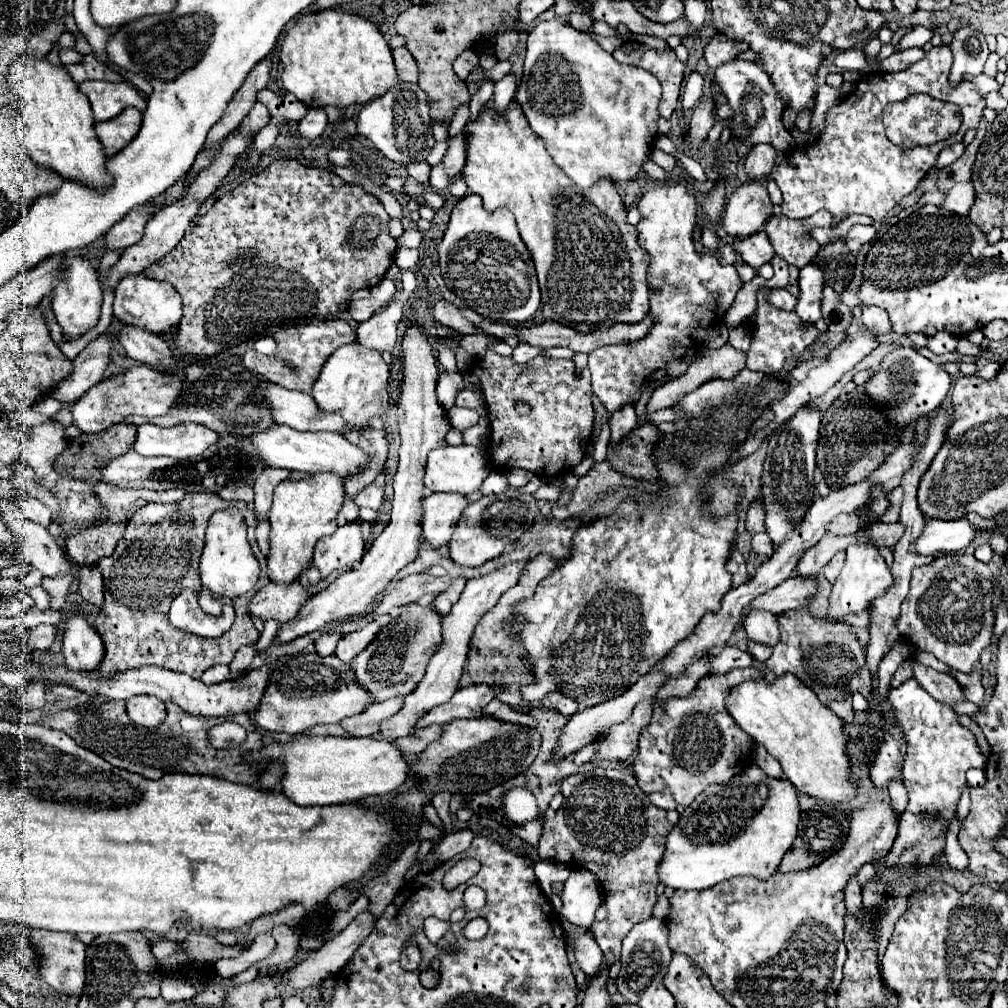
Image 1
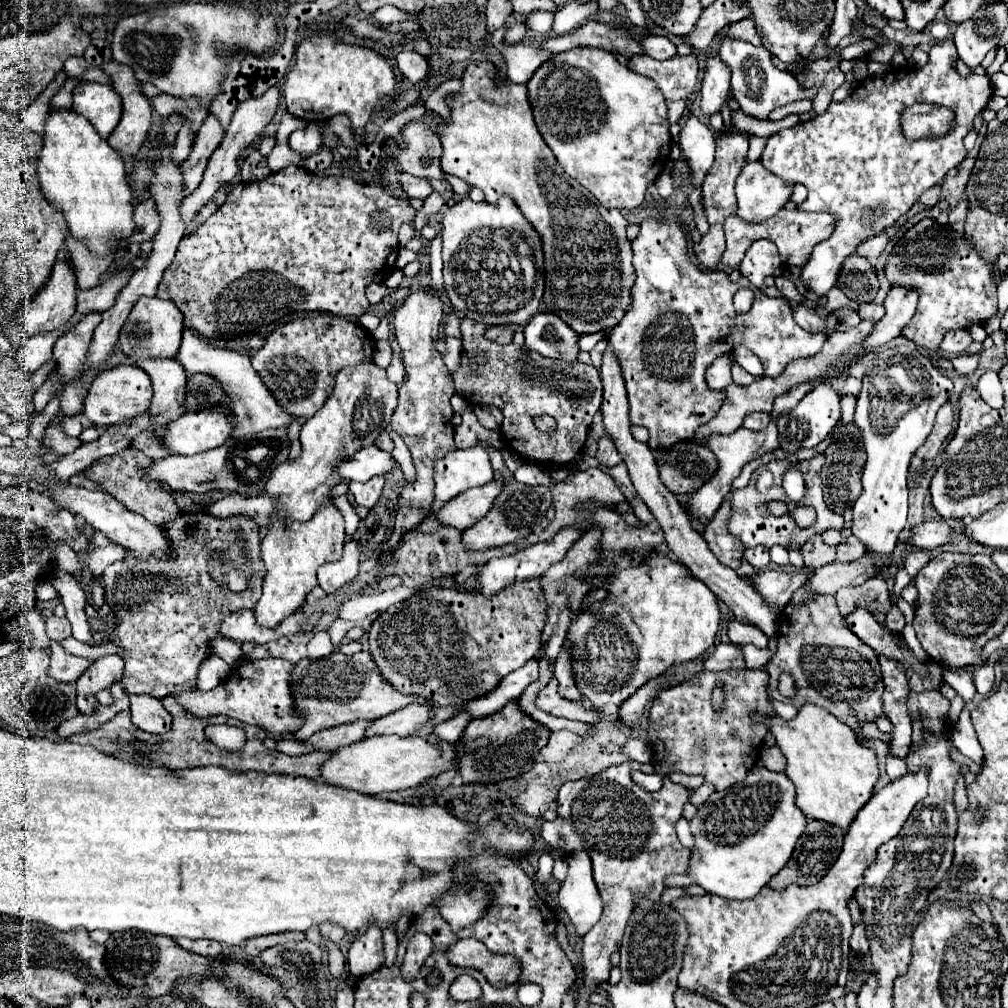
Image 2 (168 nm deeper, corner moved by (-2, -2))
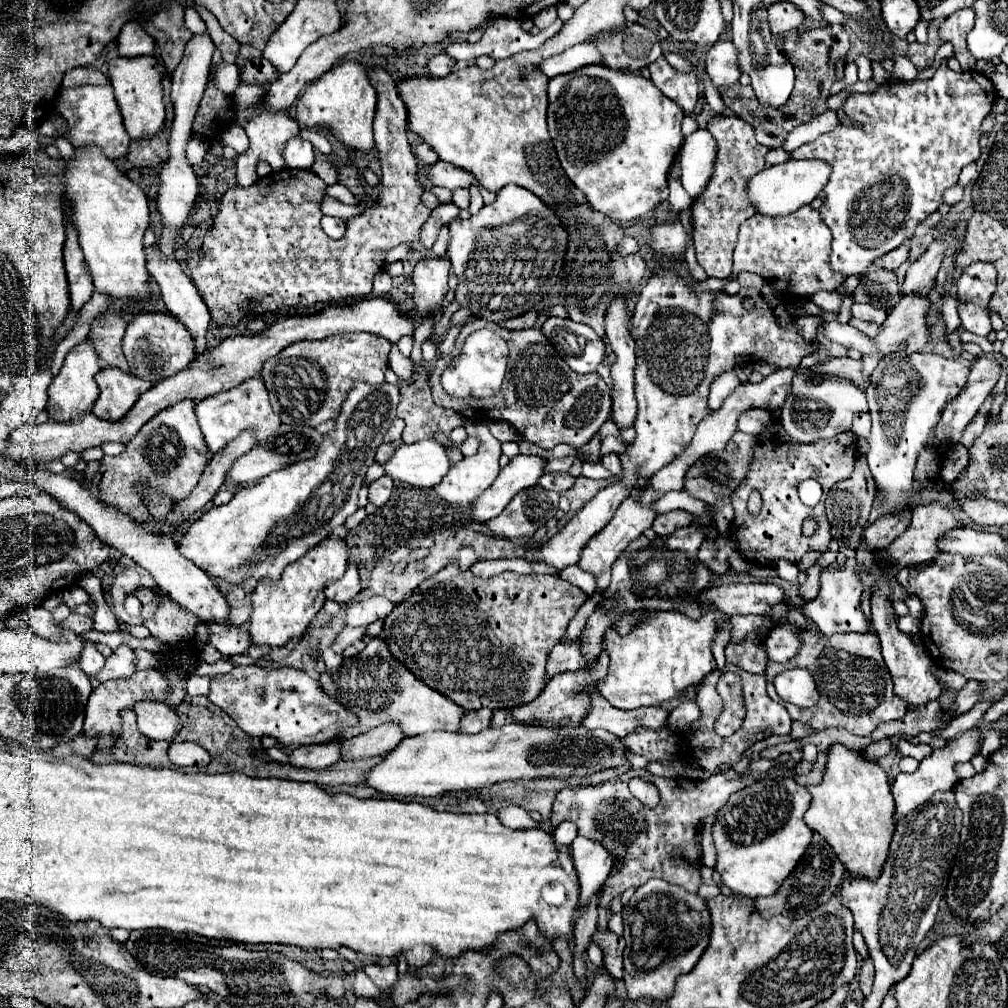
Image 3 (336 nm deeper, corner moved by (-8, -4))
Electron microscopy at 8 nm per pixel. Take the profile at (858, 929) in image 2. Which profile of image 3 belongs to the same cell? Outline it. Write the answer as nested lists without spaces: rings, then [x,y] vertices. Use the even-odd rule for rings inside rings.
[[[862,960],[862,968],[860,968],[860,990],[864,996],[868,996],[872,992],[872,980],[874,980],[874,964],[872,960]]]

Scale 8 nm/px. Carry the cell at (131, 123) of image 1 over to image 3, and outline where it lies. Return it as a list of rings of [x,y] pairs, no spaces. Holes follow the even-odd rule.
[[[136,56],[136,58],[114,58],[108,62],[108,74],[110,74],[110,84],[114,86],[116,102],[122,110],[124,116],[124,126],[126,132],[130,134],[132,140],[138,138],[150,138],[154,136],[166,118],[164,112],[164,100],[162,100],[162,78],[164,70],[154,56]]]

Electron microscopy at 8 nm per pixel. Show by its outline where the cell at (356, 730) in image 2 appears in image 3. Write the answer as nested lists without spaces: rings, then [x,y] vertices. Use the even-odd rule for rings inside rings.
[[[340,742],[336,744],[310,744],[290,752],[290,764],[296,768],[324,770],[340,760]]]

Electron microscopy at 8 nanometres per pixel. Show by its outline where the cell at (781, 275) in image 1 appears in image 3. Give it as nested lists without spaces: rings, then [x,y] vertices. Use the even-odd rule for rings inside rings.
[[[818,292],[810,300],[816,306],[820,306],[824,312],[838,314],[840,312],[840,306],[842,306],[842,296],[844,296],[844,292]]]

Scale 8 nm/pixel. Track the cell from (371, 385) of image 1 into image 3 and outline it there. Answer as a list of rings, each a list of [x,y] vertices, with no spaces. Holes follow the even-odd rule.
[[[356,382],[348,392],[346,402],[342,404],[342,412],[336,418],[336,428],[324,436],[324,442],[320,444],[314,458],[272,472],[256,486],[238,490],[228,504],[206,510],[188,526],[186,534],[182,536],[182,556],[202,568],[206,574],[222,578],[234,586],[242,586],[246,578],[268,578],[272,582],[278,580],[286,564],[292,564],[292,560],[298,560],[308,552],[308,548],[320,544],[326,536],[332,534],[334,528],[342,526],[346,518],[358,510],[358,490],[366,478],[368,466],[374,462],[374,452],[382,444],[382,436],[386,434],[390,422],[396,418],[398,402],[400,392],[396,384],[382,382],[378,386],[372,386],[366,382]]]

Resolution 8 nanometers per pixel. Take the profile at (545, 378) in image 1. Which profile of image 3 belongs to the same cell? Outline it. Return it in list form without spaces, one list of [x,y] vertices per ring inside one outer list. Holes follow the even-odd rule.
[[[490,322],[484,324],[484,328],[498,332],[508,342],[508,348],[510,348],[508,368],[516,368],[510,372],[512,374],[510,380],[506,378],[500,394],[492,398],[482,398],[482,400],[450,398],[440,384],[440,376],[446,370],[446,364],[450,364],[451,359],[440,356],[430,374],[434,404],[442,408],[450,408],[468,420],[488,420],[488,418],[504,420],[512,424],[522,438],[546,450],[558,444],[570,444],[572,448],[580,448],[610,418],[610,412],[612,412],[610,388],[600,378],[600,374],[596,372],[576,374],[572,368],[568,368],[568,364],[558,356],[558,352],[554,352],[554,346],[546,340],[540,328],[506,330],[500,324],[490,324]]]

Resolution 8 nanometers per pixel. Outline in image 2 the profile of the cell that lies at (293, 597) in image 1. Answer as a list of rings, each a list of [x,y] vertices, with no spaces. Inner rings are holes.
[[[238,610],[236,614],[230,614],[222,626],[220,632],[236,642],[256,642],[264,644],[270,640],[278,640],[280,634],[274,628],[264,628],[256,622],[254,610]]]

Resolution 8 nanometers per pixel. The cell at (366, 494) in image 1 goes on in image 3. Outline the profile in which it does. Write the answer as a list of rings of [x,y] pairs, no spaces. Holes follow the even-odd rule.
[[[382,476],[378,480],[374,480],[370,486],[368,486],[370,494],[368,494],[368,500],[374,504],[374,506],[384,506],[392,494],[392,478],[390,476]]]

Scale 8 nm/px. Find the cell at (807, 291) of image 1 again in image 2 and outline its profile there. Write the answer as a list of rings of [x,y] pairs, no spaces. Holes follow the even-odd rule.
[[[952,40],[936,42],[930,48],[928,62],[922,68],[916,68],[916,66],[894,68],[882,78],[864,80],[862,84],[864,92],[860,92],[860,84],[858,84],[858,88],[846,100],[832,102],[824,114],[800,126],[786,128],[766,140],[766,148],[762,152],[762,166],[786,182],[800,182],[808,188],[808,198],[796,208],[804,212],[828,212],[836,218],[836,230],[832,232],[832,236],[820,242],[820,246],[814,246],[810,260],[802,268],[804,292],[824,298],[828,290],[836,284],[838,270],[842,268],[844,258],[848,254],[854,254],[856,246],[862,240],[874,234],[880,234],[884,228],[890,228],[902,214],[910,210],[910,206],[918,200],[918,196],[924,190],[942,182],[946,172],[950,168],[956,168],[966,158],[962,140],[972,130],[972,122],[976,114],[980,114],[986,108],[992,96],[992,86],[988,76],[962,78],[956,72],[956,60],[958,60],[958,54]],[[914,102],[932,102],[932,104],[942,104],[952,108],[956,112],[952,134],[946,134],[944,138],[930,140],[930,142],[926,140],[908,142],[902,136],[902,130],[900,126],[896,126],[896,122],[900,112],[906,106],[912,106]]]

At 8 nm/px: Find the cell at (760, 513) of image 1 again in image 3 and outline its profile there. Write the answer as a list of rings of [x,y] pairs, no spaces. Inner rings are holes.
[[[772,418],[768,422],[768,426],[758,434],[758,448],[754,448],[754,464],[750,464],[750,472],[746,472],[746,478],[732,494],[734,520],[730,530],[732,536],[736,536],[740,554],[746,562],[774,568],[776,564],[770,562],[786,560],[790,564],[798,564],[806,552],[828,550],[828,542],[832,540],[832,534],[824,514],[824,502],[810,508],[800,500],[796,500],[798,484],[804,478],[814,478],[822,484],[824,494],[828,494],[836,482],[852,476],[854,462],[858,458],[856,442],[858,438],[852,432],[842,432],[834,438],[816,440],[810,444],[798,444],[790,440],[790,436],[786,436],[786,430],[782,428],[778,418]],[[752,490],[758,490],[762,494],[762,510],[756,516],[752,516],[747,510]],[[806,518],[814,518],[818,524],[812,536],[802,534],[802,522]]]

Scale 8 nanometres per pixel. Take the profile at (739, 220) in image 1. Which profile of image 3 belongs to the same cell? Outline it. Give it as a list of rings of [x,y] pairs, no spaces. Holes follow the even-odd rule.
[[[788,160],[784,164],[766,168],[752,176],[748,184],[748,196],[760,214],[786,216],[804,204],[810,204],[830,180],[830,164],[824,160]]]

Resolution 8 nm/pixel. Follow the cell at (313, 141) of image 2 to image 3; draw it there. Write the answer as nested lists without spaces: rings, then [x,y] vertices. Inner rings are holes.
[[[296,136],[288,144],[284,144],[282,156],[284,156],[288,168],[310,170],[314,164],[314,146],[308,140],[302,140],[300,136]]]

